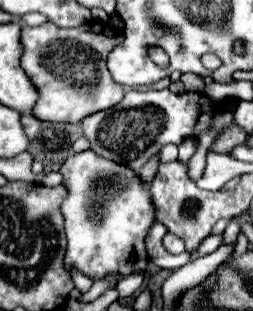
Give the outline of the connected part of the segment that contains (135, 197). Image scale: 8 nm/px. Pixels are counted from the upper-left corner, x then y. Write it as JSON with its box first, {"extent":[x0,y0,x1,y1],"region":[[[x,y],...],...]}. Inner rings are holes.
{"extent":[60,150,154,280],"region":[[[92,150],[70,154],[66,162],[60,166],[60,172],[64,176],[62,184],[68,188],[68,198],[62,204],[62,214],[66,220],[66,236],[68,236],[68,248],[64,258],[66,268],[78,268],[90,274],[94,280],[102,278],[112,270],[118,270],[122,278],[126,278],[134,270],[144,270],[148,264],[148,256],[144,250],[144,236],[150,224],[154,222],[154,208],[150,202],[150,192],[142,186],[140,178],[126,166],[100,158]]]}

